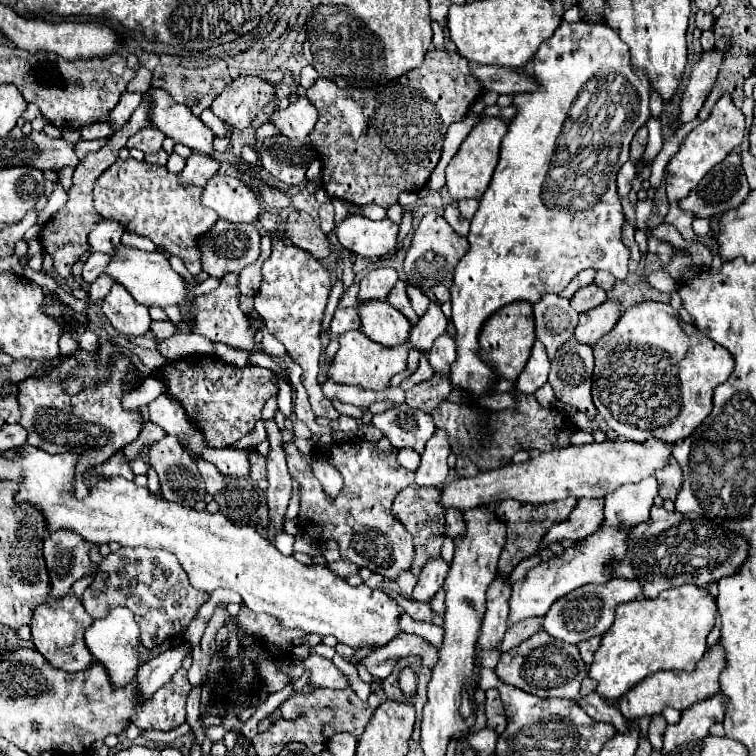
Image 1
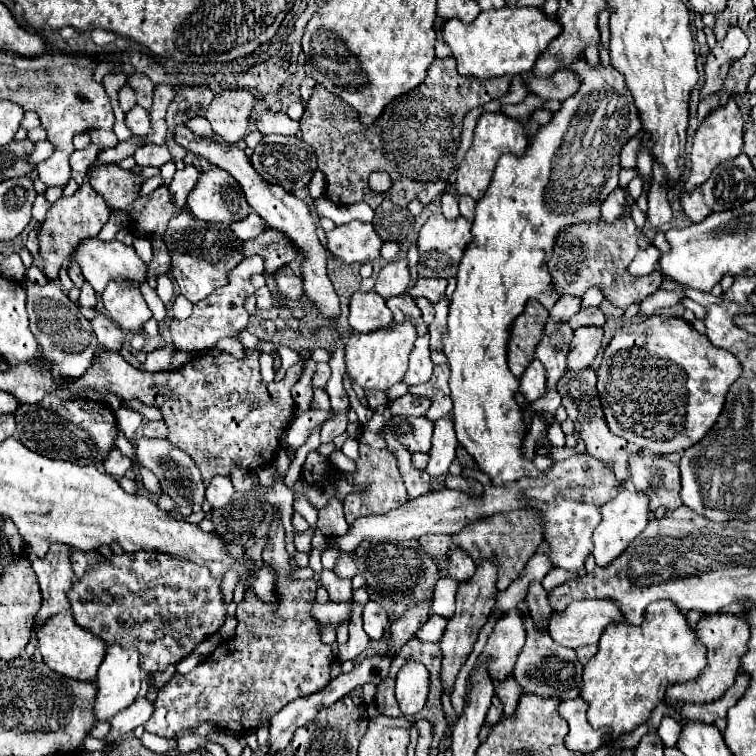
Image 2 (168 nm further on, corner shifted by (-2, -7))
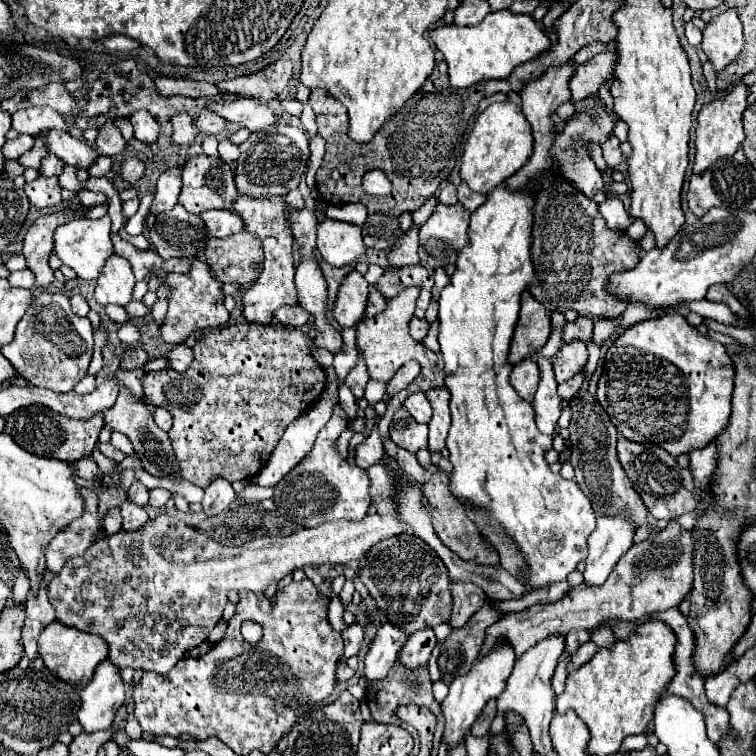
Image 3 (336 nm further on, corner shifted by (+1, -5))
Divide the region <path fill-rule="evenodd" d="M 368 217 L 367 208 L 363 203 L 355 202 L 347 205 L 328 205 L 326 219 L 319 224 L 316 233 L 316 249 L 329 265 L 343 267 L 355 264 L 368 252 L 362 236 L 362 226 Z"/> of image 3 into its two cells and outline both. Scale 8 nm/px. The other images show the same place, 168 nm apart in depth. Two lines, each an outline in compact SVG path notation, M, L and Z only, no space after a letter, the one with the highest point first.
M359 202L348 203L347 205L328 205L326 217L336 219L336 221L353 223L356 226L363 226L368 217L368 212L365 205Z
M326 217L316 233L316 249L329 265L343 267L355 264L368 252L362 226Z

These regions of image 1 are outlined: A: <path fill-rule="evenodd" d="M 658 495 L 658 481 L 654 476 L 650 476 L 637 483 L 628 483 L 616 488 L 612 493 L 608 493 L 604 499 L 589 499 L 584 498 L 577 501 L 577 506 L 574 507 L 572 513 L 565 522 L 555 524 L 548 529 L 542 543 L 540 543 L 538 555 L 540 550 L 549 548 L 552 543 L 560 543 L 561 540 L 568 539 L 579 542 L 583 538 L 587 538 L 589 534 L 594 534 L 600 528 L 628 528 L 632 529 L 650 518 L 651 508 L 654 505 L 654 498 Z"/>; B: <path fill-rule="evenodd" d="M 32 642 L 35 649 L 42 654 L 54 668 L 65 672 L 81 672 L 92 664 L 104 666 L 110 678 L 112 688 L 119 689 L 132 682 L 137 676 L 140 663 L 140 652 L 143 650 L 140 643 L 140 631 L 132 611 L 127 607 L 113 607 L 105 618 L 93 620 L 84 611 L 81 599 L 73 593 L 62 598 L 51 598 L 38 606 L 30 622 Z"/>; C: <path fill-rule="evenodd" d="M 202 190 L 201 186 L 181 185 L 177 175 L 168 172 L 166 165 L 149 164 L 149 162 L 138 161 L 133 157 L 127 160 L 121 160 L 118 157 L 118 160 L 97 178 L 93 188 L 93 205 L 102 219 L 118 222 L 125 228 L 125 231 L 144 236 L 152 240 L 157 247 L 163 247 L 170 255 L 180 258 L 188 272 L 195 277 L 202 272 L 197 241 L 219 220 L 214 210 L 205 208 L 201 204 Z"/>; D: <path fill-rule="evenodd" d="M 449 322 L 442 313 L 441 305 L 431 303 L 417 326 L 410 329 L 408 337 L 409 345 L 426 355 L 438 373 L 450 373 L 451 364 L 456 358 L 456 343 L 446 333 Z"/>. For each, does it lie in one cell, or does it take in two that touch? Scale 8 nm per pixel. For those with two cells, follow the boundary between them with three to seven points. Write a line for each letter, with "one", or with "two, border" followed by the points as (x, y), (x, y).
A: two, border (603, 499), (602, 513), (600, 527)
B: two, border (93, 620), (84, 631), (84, 642), (95, 662)
C: one
D: two, border (445, 333), (441, 334), (432, 343), (426, 355)

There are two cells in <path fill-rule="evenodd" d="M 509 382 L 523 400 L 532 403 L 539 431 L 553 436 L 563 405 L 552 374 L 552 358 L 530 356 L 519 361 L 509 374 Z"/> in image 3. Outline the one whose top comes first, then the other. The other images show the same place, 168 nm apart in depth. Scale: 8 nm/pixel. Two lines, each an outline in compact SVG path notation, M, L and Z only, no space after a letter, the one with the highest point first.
M534 356L527 357L514 365L509 374L509 382L523 400L532 403L540 383L539 366L537 366Z
M534 356L534 359L540 371L540 383L532 401L536 424L541 433L553 436L563 411L562 398L559 396L555 376L552 374L552 358Z

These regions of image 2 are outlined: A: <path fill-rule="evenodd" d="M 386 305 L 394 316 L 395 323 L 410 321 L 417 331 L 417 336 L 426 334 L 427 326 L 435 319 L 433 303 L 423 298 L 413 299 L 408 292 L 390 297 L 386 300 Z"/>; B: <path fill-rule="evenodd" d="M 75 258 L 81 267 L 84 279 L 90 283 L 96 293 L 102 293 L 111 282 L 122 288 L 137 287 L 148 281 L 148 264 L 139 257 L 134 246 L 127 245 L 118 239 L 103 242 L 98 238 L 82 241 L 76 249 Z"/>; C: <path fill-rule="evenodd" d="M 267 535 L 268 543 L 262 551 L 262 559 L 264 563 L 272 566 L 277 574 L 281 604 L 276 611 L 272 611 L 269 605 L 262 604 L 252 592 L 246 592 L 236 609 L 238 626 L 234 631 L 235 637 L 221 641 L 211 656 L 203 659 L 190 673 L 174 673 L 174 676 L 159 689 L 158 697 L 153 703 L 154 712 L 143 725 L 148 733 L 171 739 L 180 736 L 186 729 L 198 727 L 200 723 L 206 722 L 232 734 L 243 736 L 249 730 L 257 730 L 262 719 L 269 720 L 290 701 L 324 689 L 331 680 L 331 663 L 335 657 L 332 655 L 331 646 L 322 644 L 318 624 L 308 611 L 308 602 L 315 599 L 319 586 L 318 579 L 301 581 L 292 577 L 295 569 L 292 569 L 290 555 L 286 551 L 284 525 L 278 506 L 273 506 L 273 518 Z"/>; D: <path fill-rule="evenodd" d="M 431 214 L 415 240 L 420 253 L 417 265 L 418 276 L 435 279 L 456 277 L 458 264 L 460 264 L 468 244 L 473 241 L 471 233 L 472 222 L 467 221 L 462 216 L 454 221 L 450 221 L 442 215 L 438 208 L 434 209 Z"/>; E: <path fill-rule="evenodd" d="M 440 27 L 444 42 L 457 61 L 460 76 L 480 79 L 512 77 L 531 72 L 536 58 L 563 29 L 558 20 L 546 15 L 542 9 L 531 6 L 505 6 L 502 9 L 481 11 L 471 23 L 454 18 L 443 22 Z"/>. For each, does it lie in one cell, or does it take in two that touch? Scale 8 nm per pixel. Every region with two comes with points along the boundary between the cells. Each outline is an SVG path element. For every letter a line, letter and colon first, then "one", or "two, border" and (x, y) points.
A: two, border (415, 299), (414, 302), (426, 326)
B: one
C: one
D: one
E: one

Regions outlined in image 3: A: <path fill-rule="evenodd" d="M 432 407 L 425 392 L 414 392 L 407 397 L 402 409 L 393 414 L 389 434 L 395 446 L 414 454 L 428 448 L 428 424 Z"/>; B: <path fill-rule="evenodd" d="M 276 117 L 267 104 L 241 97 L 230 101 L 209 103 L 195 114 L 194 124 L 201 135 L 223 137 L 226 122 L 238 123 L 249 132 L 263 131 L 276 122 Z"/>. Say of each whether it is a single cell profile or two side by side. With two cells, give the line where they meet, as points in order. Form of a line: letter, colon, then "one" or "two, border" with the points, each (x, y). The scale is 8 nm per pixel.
A: two, border (403, 406), (415, 419), (427, 424)
B: two, border (206, 109), (212, 110), (226, 121)

